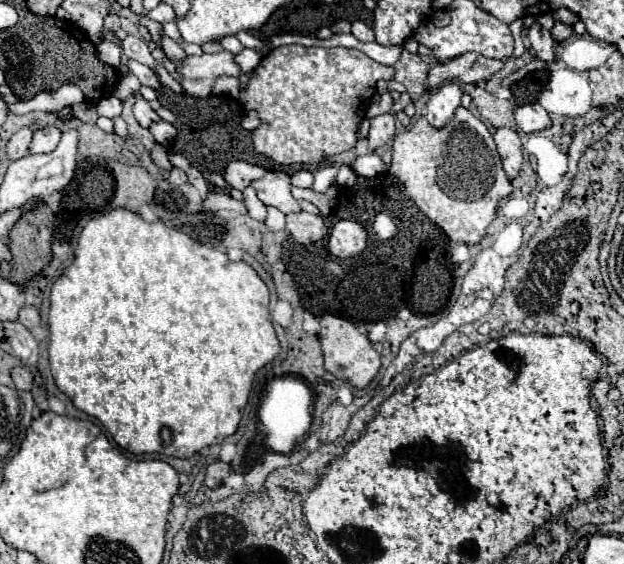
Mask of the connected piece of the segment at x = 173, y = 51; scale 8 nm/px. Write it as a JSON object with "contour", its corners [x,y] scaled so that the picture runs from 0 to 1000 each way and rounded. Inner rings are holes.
{"contour":[[[258,59],[258,80],[261,80],[261,87],[264,87],[264,94],[271,98],[271,101],[277,101],[280,108],[293,108],[300,98],[293,94],[293,87],[277,73],[277,69],[271,69],[264,59]]]}

